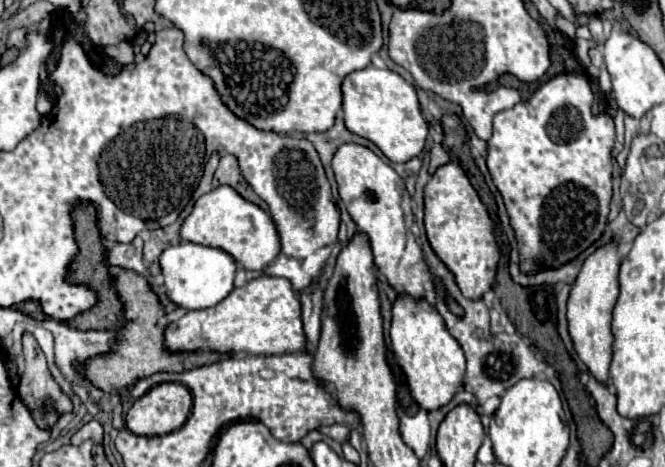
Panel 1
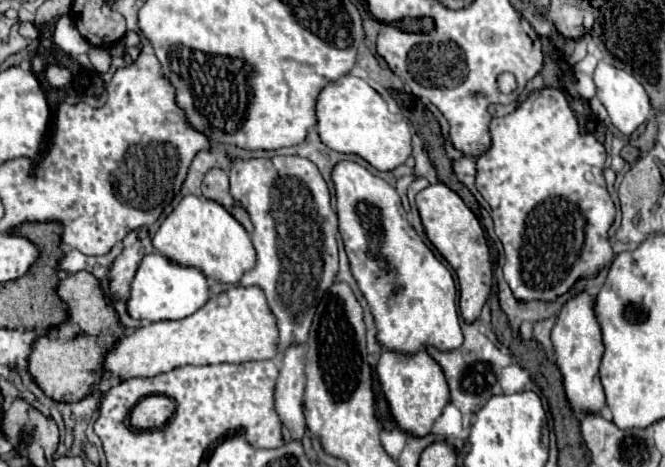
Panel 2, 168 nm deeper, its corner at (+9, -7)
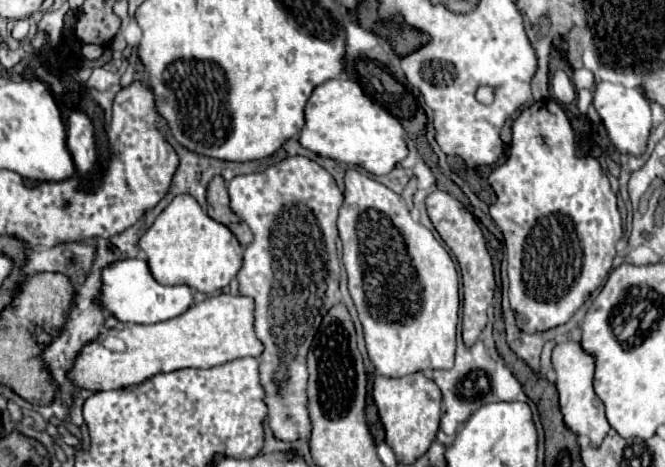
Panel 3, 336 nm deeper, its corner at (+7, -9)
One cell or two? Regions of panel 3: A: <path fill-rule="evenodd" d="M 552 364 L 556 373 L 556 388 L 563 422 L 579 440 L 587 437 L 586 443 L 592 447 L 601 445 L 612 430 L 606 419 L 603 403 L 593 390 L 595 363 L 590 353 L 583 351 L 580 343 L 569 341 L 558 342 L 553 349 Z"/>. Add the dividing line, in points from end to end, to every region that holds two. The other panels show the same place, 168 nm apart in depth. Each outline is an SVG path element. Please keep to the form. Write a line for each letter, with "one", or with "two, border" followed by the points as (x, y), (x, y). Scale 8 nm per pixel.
A: one

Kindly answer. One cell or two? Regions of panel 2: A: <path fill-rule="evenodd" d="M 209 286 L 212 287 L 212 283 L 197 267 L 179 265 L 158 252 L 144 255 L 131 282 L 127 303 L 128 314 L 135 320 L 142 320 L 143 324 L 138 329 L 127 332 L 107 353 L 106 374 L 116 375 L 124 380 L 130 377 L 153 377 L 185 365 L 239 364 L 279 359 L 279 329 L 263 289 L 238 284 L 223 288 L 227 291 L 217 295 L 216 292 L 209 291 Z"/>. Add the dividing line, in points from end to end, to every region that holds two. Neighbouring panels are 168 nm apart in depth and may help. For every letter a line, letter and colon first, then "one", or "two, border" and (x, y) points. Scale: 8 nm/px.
A: two, border (213, 292), (197, 310), (183, 318), (145, 321), (143, 323)

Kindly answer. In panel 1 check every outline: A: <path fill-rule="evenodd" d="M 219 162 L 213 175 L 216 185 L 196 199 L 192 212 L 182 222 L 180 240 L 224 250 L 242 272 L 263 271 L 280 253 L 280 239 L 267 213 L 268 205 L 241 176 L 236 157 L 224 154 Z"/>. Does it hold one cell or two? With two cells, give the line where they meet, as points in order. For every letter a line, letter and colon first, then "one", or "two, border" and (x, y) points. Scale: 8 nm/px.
A: two, border (216, 184), (233, 187), (245, 199), (266, 211)

